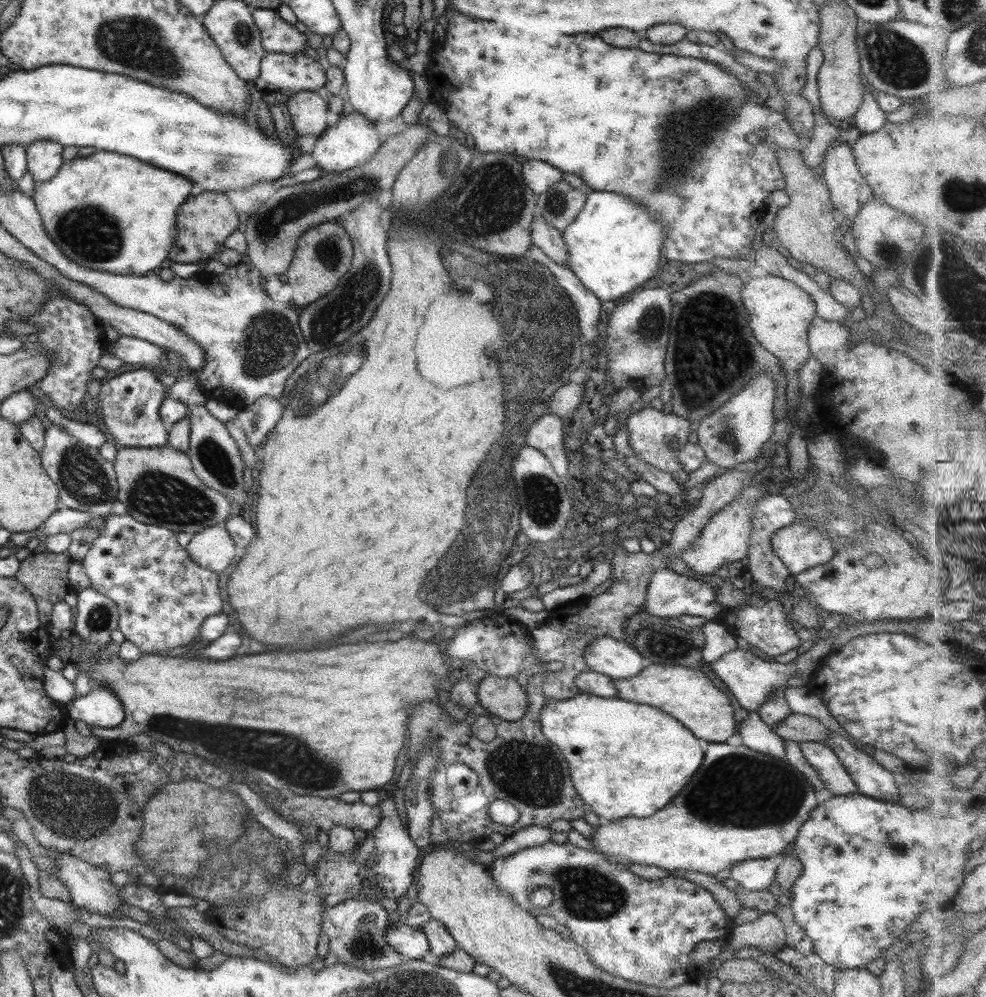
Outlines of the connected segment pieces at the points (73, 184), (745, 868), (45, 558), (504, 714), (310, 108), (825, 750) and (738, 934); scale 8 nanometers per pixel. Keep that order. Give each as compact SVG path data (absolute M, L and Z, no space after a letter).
M95 152L91 156L62 161L57 174L47 182L33 182L32 199L49 238L75 264L91 270L118 275L143 275L156 272L167 258L177 234L175 214L191 192L191 182L179 174L149 166L129 156Z
M775 859L742 860L734 864L729 876L739 887L751 891L774 889L774 876L777 861Z
M31 552L22 562L13 578L20 582L35 598L36 609L42 624L48 624L53 605L63 601L72 590L66 570L71 558L66 552L52 554Z
M487 674L478 682L476 699L484 712L504 721L519 720L528 705L524 687L515 678L499 678Z
M302 90L286 103L293 128L298 136L319 136L327 126L327 106L314 91Z
M805 741L798 743L803 758L810 764L824 784L827 795L843 796L857 793L848 772L835 753L823 743Z
M771 911L761 913L751 922L730 927L728 946L735 951L749 946L759 948L763 953L774 954L786 942L785 925Z

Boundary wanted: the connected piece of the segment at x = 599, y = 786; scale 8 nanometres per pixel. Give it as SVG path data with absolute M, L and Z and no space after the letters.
M579 695L547 701L539 716L542 737L554 744L566 760L575 793L588 810L605 822L625 817L641 819L661 810L693 776L704 754L699 739L672 716L617 697Z

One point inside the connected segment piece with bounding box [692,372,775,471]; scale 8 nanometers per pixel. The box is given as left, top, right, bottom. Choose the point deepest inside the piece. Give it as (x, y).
(735, 432)

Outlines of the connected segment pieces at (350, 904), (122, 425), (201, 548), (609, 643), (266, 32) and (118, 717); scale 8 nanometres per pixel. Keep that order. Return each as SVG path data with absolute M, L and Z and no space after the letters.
M366 898L345 899L325 908L322 912L320 930L328 936L328 950L335 955L336 962L369 972L403 961L403 957L389 948L384 941L386 926L391 924L387 915L379 901Z
M150 367L126 371L101 384L98 394L100 416L108 438L118 447L167 446L168 431L159 416L166 389Z
M221 525L197 532L185 550L194 564L217 574L223 572L235 556L233 540Z
M604 636L586 643L584 647L583 659L588 670L611 679L635 676L644 667L643 658L625 641Z
M256 8L252 19L259 29L261 48L267 53L303 53L307 46L305 33L300 33L293 25L279 17L276 10Z
M100 685L66 704L65 708L72 721L80 720L91 730L113 728L119 725L124 717L120 701L110 690Z

